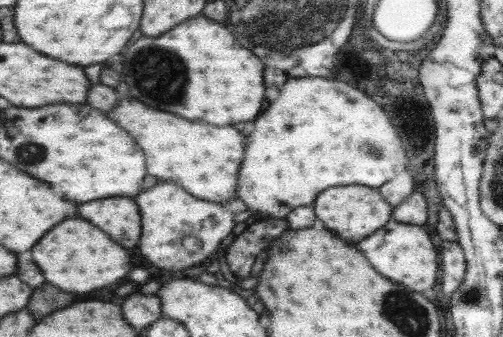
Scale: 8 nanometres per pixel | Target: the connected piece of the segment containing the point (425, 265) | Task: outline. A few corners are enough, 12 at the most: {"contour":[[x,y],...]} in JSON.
{"contour":[[391,219],[355,245],[385,279],[423,293],[439,255],[421,226]]}

